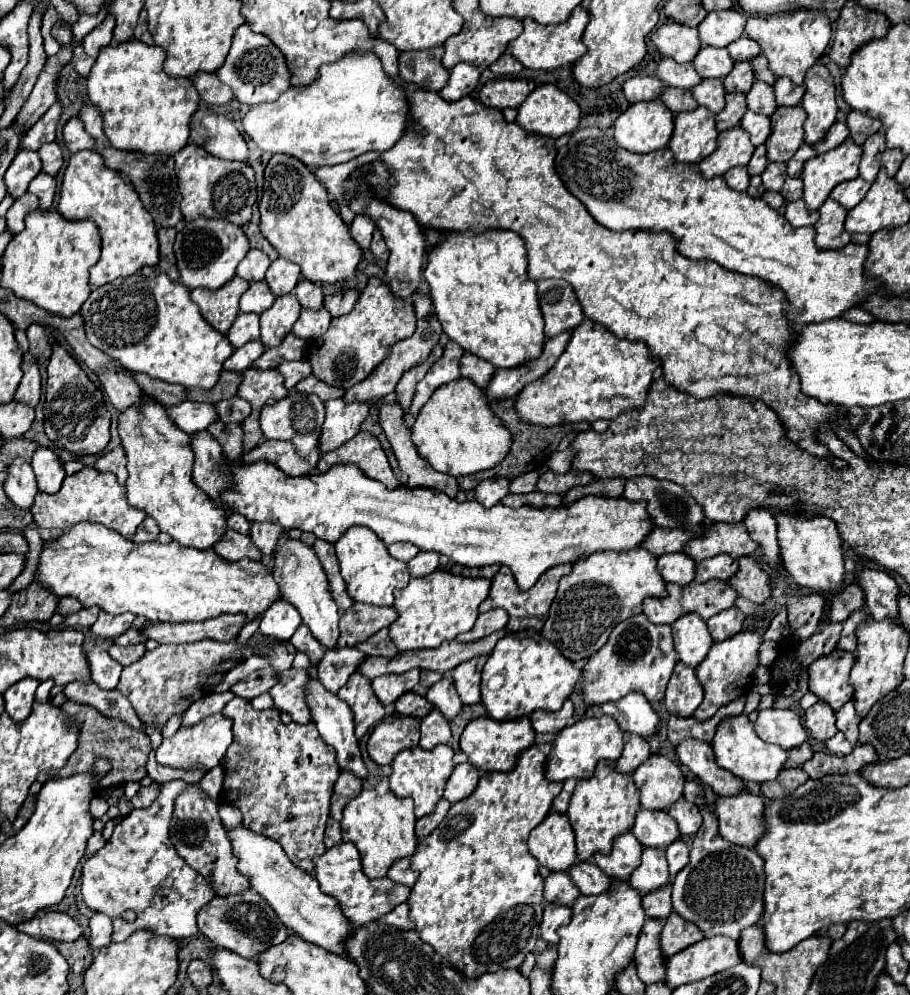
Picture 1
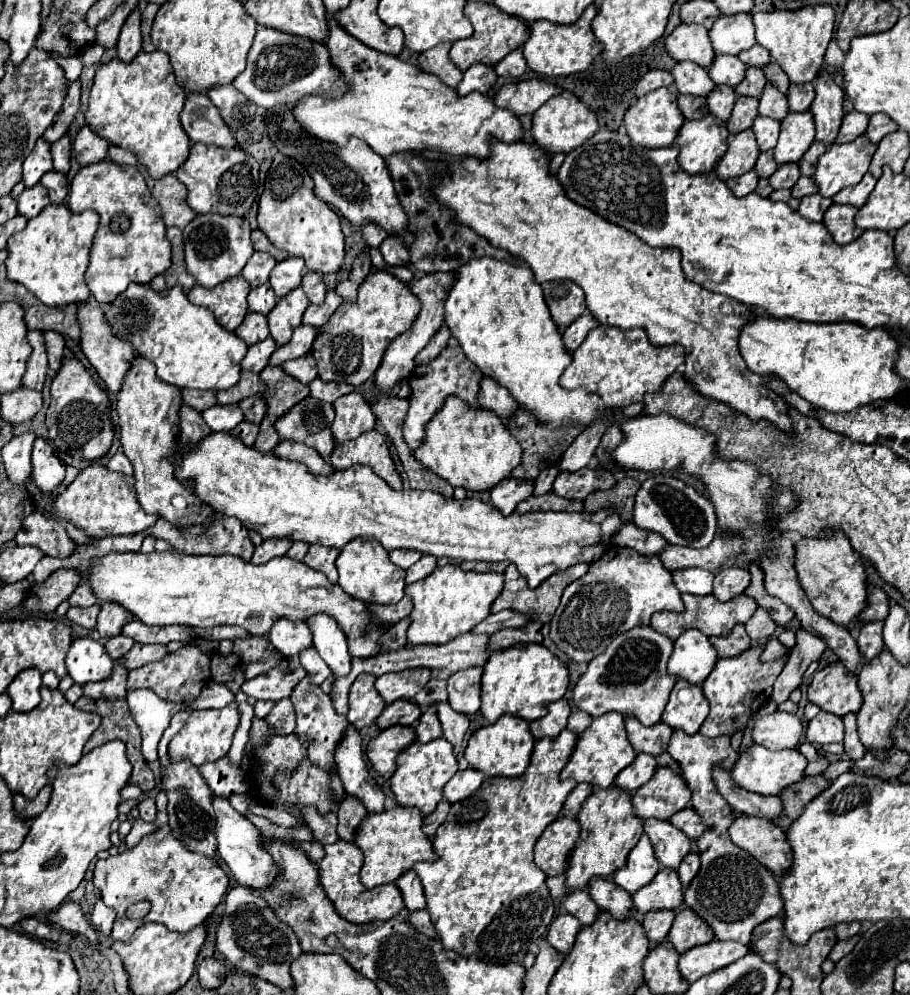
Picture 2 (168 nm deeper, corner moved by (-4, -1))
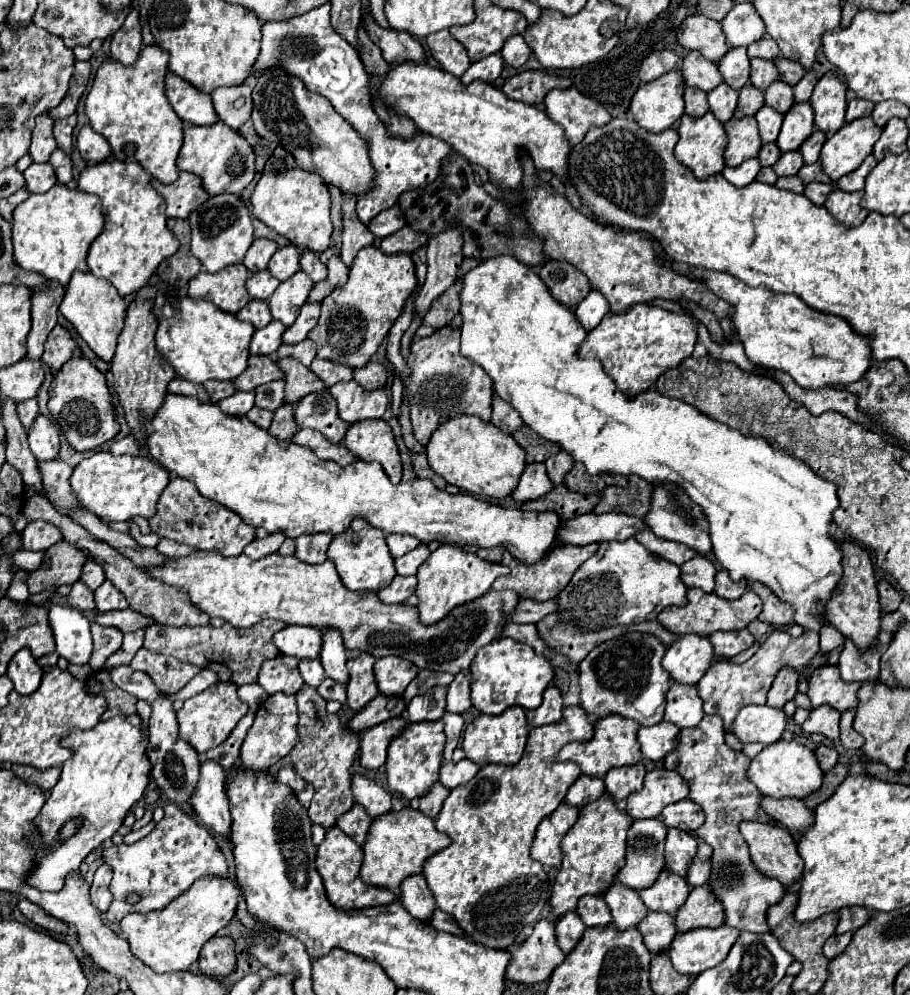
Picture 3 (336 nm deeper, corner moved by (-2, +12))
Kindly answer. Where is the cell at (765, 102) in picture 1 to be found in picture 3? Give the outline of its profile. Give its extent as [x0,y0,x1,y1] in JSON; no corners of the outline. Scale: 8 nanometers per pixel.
[764,80,794,114]

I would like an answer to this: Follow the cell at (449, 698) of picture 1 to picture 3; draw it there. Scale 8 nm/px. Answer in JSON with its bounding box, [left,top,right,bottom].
[444,714,464,762]

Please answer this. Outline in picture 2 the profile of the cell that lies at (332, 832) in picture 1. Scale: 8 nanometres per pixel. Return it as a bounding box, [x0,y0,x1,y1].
[302,807,338,845]

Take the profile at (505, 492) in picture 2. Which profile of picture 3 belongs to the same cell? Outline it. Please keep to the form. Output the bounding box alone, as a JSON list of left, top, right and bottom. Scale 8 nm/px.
[512,464,554,502]

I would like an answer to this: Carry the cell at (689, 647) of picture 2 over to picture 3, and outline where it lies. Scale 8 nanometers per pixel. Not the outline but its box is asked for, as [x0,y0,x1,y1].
[662,634,714,686]

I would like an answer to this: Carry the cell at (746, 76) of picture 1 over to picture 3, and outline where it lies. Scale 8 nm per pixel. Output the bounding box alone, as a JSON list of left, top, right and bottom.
[750,58,778,90]

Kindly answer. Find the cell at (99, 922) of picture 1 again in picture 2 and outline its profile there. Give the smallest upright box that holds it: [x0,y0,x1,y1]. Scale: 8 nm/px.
[92,901,116,937]

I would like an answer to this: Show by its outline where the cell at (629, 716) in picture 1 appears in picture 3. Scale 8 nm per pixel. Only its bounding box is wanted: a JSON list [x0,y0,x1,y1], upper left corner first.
[638,720,680,762]

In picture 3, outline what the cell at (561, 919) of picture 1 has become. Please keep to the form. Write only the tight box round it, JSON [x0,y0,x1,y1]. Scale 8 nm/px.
[556,912,586,954]

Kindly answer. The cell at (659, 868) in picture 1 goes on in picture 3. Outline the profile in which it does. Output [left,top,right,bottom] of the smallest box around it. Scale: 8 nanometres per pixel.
[640,870,690,918]

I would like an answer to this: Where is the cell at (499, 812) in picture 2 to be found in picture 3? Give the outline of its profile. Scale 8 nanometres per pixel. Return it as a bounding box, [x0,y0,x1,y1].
[424,706,594,950]

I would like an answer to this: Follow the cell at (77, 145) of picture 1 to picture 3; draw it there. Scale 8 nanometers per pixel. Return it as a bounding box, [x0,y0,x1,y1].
[78,124,110,164]

